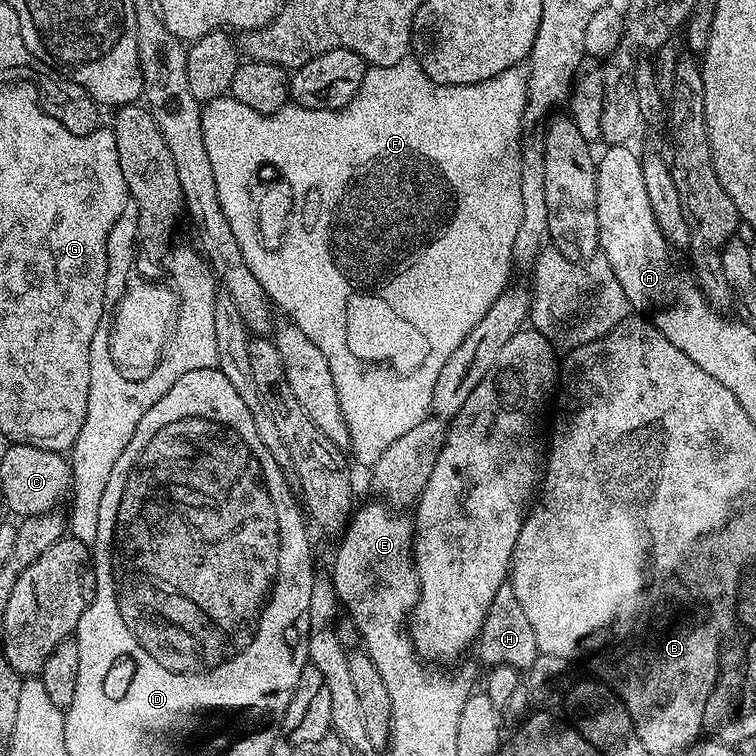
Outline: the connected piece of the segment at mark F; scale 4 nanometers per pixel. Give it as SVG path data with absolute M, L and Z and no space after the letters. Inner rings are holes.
M405 58L402 62L394 62L394 66L369 67L352 101L345 108L285 106L277 112L265 114L250 110L250 106L242 106L242 102L238 102L231 94L217 96L203 105L200 114L202 138L214 172L214 182L224 216L231 220L234 238L238 246L244 249L244 259L251 263L254 278L258 278L258 282L264 287L269 301L279 311L281 308L288 315L285 317L296 324L298 330L302 330L302 334L306 334L306 338L310 338L310 342L314 342L314 346L322 350L322 354L326 354L326 362L330 362L330 374L334 374L338 402L346 418L350 452L356 455L360 464L375 464L378 458L382 458L382 450L398 442L402 434L414 430L418 422L428 419L434 382L438 382L442 366L450 362L450 354L454 354L454 350L462 346L466 334L470 334L470 330L478 326L482 314L486 314L486 310L490 310L490 306L494 306L505 288L509 287L508 275L514 271L514 237L518 234L518 226L522 224L520 137L524 127L527 97L528 69L524 66L502 70L502 74L494 78L486 78L473 84L435 84L422 70L419 60ZM266 162L274 162L286 174L287 181L294 186L295 211L290 223L291 235L288 235L282 252L269 252L261 245L258 235L248 236L244 229L244 219L247 216L249 219L252 208L248 189L254 174Z

